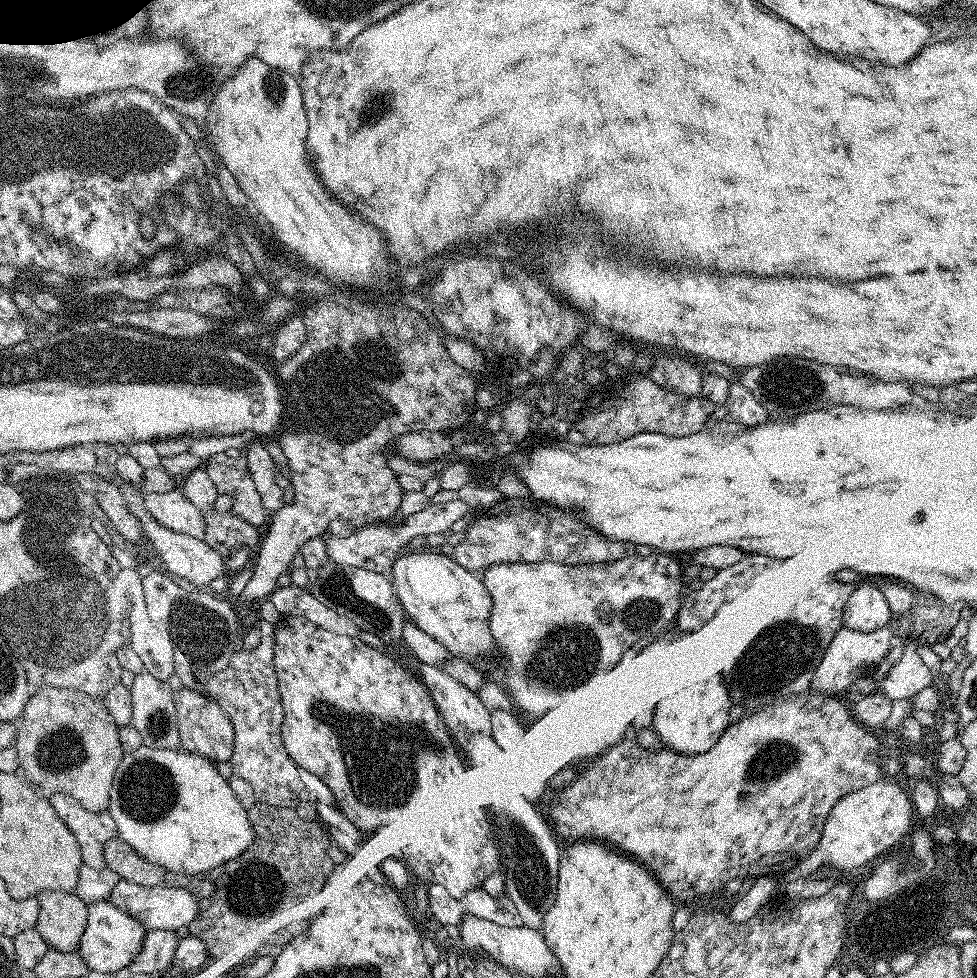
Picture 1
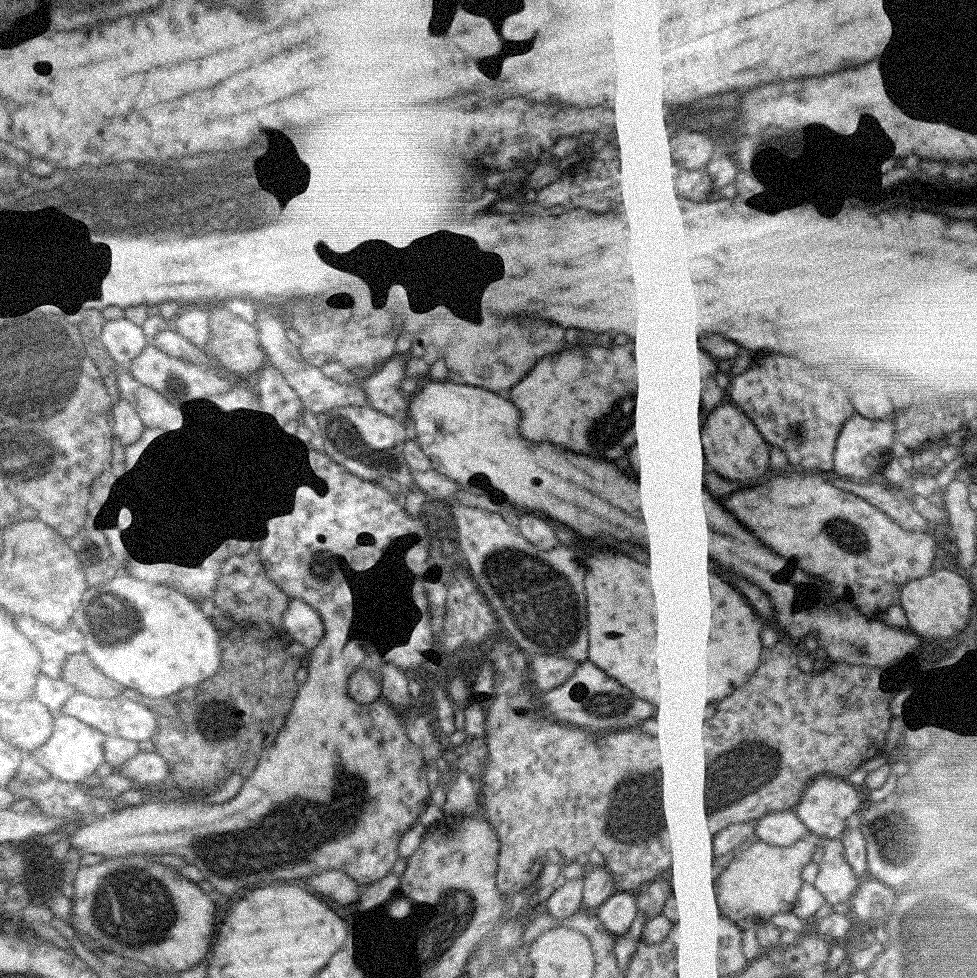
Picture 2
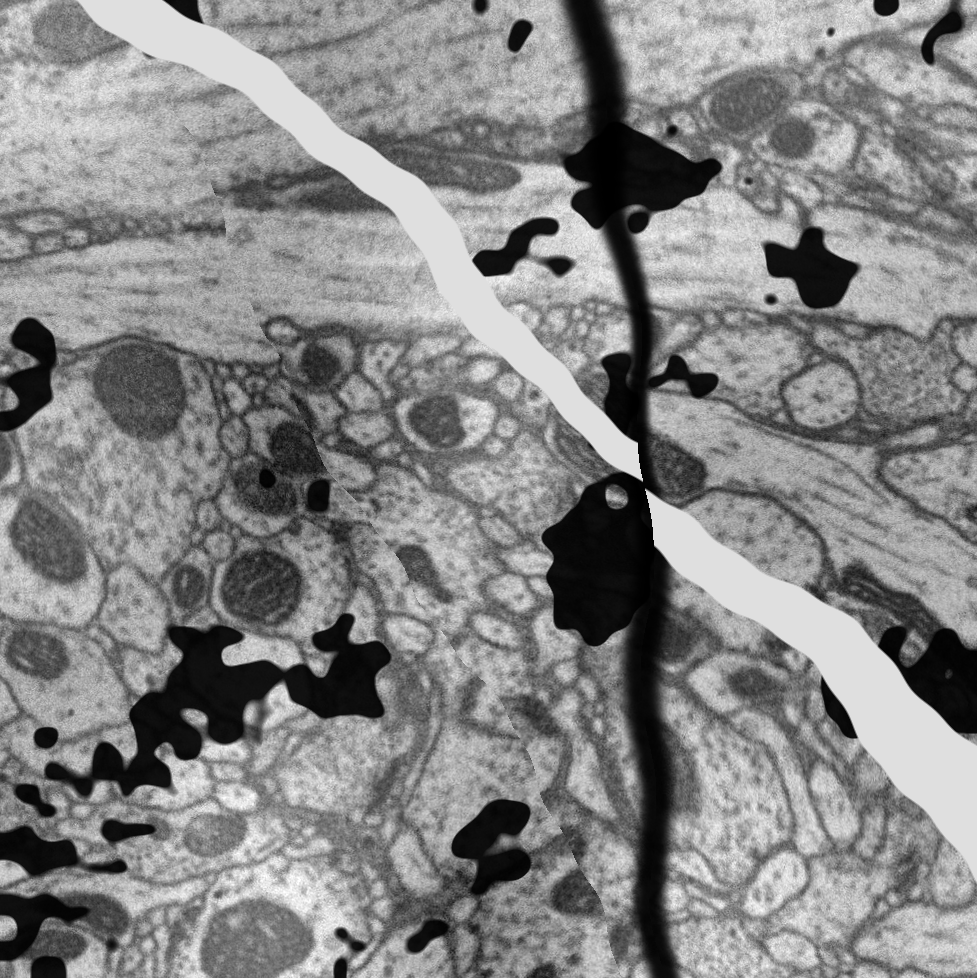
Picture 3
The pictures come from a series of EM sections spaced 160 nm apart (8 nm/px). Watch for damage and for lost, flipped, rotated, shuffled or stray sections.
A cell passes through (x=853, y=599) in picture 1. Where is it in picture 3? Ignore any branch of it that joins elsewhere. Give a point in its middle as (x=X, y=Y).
(x=973, y=342)

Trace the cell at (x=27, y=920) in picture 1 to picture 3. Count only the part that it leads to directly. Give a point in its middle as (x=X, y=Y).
(x=77, y=760)

